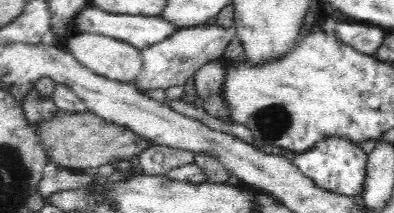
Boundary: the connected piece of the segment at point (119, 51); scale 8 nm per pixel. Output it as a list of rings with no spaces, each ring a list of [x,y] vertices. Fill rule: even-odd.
[[[93,31],[72,34],[66,39],[63,48],[70,52],[83,67],[117,82],[132,83],[140,71],[143,70],[139,49],[132,47],[132,44],[98,35]]]

